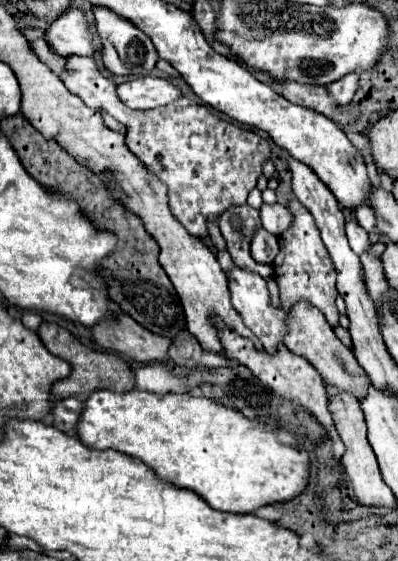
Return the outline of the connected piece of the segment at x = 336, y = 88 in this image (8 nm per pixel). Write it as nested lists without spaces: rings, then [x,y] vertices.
[[[346,74],[344,78],[328,84],[330,98],[334,100],[334,104],[338,104],[338,108],[344,108],[350,104],[356,88],[358,88],[358,74]]]

